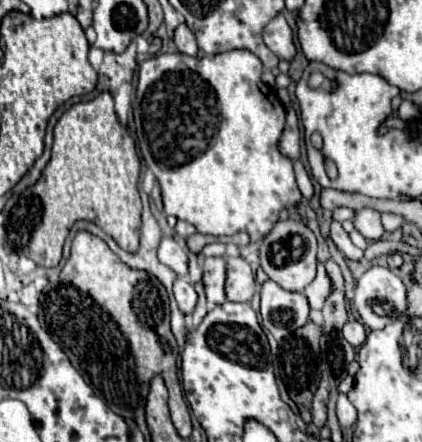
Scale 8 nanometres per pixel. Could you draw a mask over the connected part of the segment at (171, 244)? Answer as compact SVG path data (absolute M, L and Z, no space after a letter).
M163 237L157 253L159 253L161 263L171 267L179 277L185 277L189 273L187 271L187 251L181 245L181 241L177 241L173 237Z

